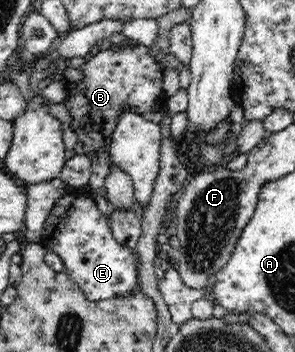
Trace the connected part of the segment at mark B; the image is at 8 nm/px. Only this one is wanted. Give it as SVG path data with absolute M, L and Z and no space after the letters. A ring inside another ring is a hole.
M127 40L128 49L123 52L120 47L123 43L113 46L106 45L89 63L83 64L85 79L68 85L69 96L63 103L71 106L74 115L74 124L69 127L78 134L79 141L84 144L85 154L95 159L94 155L102 156L99 162L93 162L93 174L89 180L90 186L102 191L105 184L105 175L112 162L108 154L108 146L112 133L117 126L117 118L121 108L132 108L138 114L145 114L157 102L156 98L163 93L164 71L150 56L147 46Z

